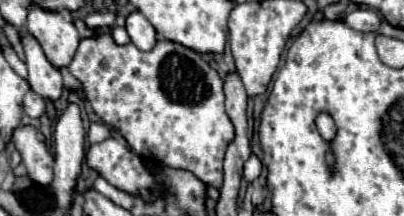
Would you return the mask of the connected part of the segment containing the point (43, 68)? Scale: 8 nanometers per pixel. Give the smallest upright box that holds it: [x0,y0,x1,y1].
[20,32,64,102]

